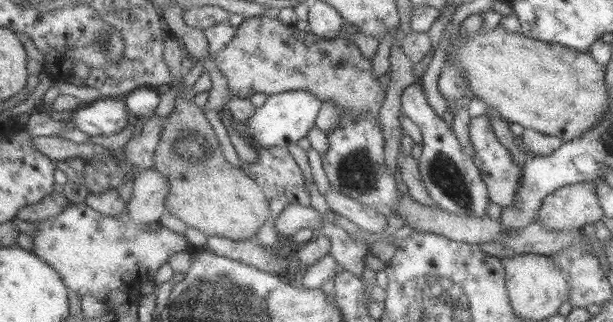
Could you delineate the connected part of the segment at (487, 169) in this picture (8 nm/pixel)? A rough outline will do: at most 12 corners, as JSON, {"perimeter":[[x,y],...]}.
{"perimeter":[[489,116],[469,118],[469,139],[489,202],[509,207],[521,168]]}

